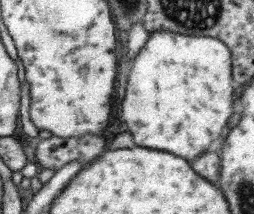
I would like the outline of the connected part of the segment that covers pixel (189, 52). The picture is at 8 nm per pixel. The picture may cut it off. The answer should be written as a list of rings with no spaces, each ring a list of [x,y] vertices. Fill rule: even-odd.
[[[171,31],[151,33],[145,47],[137,52],[127,75],[125,95],[119,103],[121,119],[139,147],[159,149],[183,157],[187,161],[199,158],[205,149],[219,148],[226,136],[227,121],[235,109],[234,81],[231,75],[229,48],[220,40],[209,36],[181,35]]]

